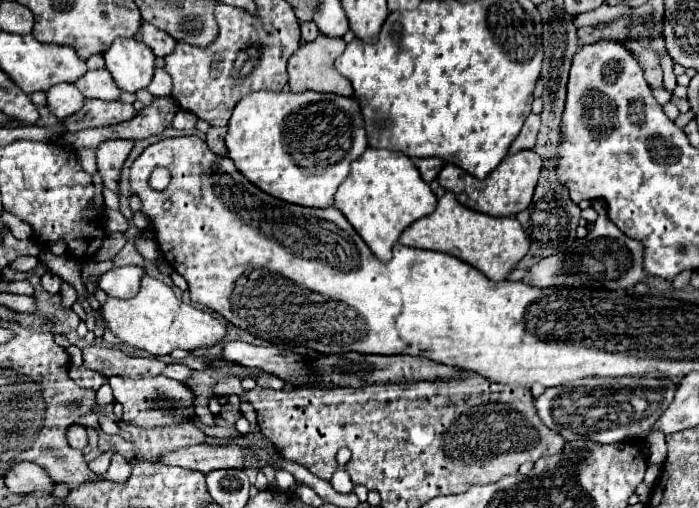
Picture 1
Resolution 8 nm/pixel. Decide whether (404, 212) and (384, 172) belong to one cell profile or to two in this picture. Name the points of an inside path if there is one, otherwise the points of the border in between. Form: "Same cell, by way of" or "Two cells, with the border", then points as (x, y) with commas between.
Same cell, by way of (397, 193)

